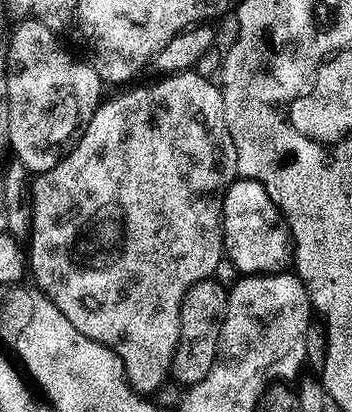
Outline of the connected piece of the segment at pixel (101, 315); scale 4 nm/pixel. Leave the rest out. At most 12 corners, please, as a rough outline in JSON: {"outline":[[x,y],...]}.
{"outline":[[219,85],[103,99],[33,181],[33,283],[171,379],[239,179]]}

